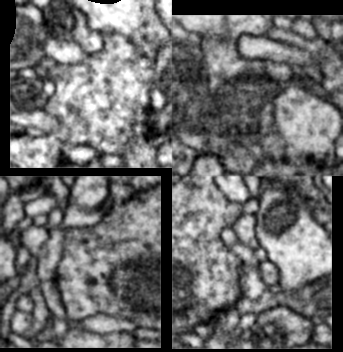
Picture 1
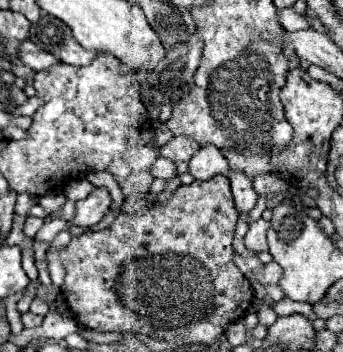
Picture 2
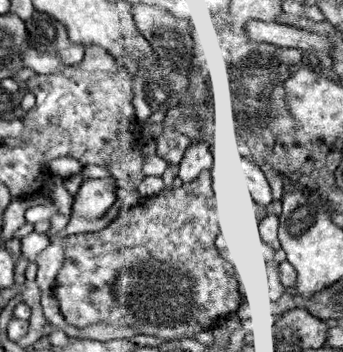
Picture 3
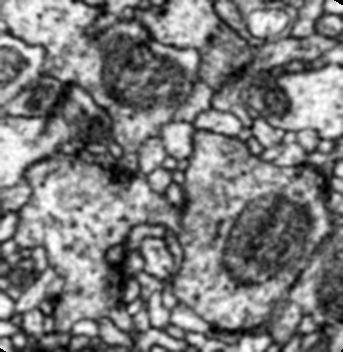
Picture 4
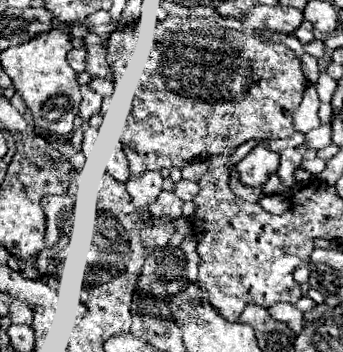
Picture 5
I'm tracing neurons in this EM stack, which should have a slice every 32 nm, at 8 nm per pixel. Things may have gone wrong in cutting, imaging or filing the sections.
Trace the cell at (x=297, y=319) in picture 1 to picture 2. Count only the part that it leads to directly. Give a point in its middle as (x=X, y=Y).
(x=290, y=334)

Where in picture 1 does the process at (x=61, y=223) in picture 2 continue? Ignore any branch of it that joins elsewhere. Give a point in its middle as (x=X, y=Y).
(x=37, y=237)

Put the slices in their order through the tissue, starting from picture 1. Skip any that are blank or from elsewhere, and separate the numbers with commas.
1, 3, 5, 4, 2

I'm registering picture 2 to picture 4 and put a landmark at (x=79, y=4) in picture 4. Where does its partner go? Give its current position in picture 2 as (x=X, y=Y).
(x=271, y=8)

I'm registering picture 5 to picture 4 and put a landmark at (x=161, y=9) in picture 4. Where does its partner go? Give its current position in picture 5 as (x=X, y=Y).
(x=12, y=245)

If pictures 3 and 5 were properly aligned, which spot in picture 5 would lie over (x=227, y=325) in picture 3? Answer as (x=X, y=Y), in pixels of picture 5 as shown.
(x=125, y=19)

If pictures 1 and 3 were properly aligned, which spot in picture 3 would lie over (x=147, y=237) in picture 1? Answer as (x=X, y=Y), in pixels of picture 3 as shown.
(x=150, y=244)

